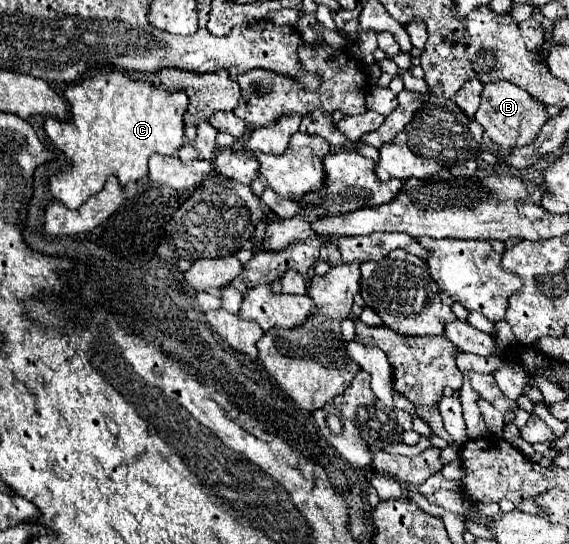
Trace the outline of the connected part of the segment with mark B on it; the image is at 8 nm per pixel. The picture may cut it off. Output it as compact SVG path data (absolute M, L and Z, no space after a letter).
M498 81L498 83L488 83L482 89L480 95L480 107L476 111L476 121L484 127L484 133L498 145L514 149L514 147L526 147L534 141L536 133L548 121L550 115L546 111L544 115L544 105L536 101L528 91L516 87L514 83Z

